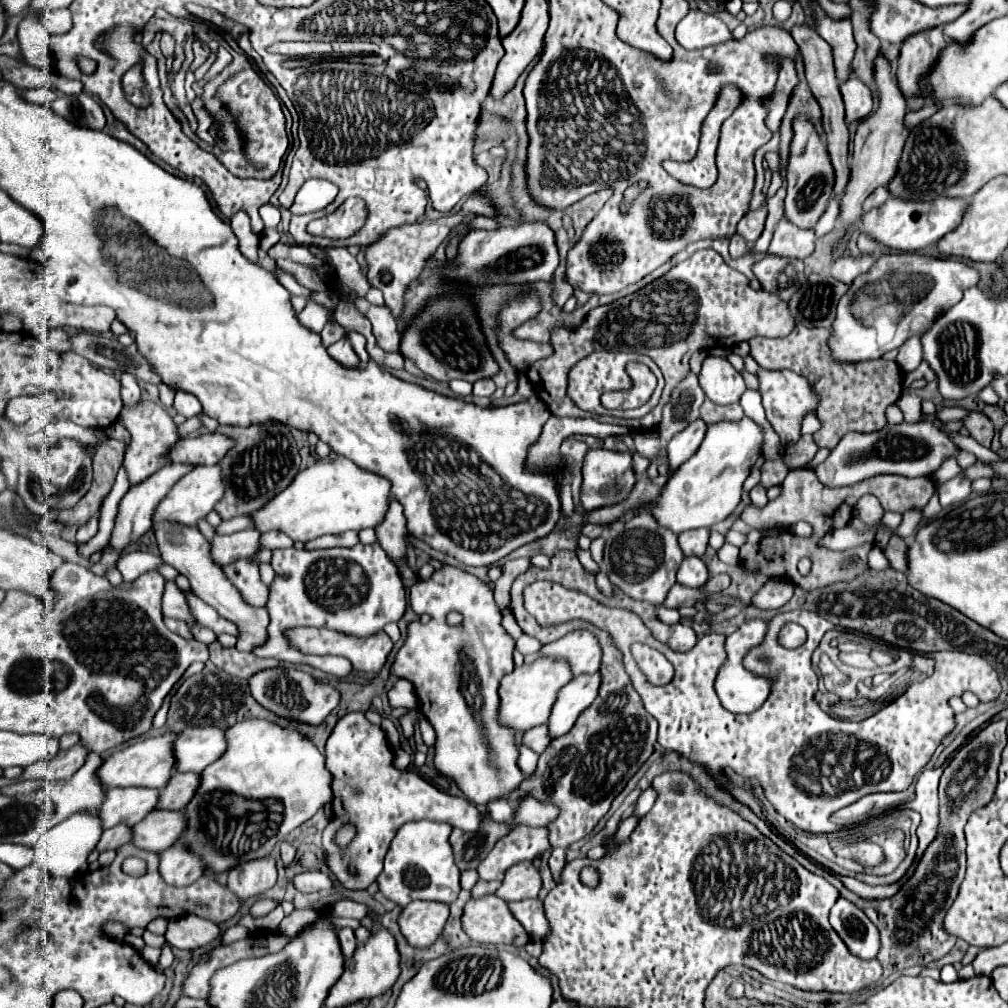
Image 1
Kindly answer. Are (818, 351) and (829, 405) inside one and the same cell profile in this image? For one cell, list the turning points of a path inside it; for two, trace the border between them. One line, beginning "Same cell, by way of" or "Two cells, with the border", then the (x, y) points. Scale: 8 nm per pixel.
Same cell, by way of (828, 376)

